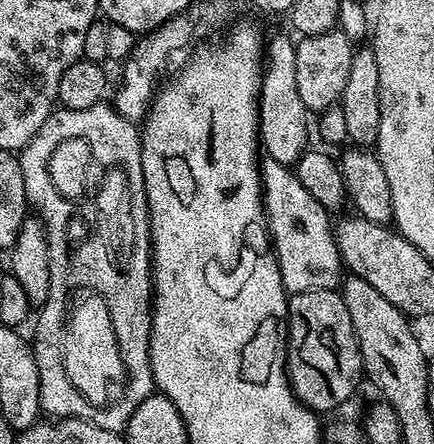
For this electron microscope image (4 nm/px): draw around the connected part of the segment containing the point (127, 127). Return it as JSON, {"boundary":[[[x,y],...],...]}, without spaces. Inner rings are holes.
{"boundary":[[[101,103],[94,107],[86,107],[82,111],[57,108],[42,127],[30,139],[30,143],[19,150],[20,166],[22,167],[22,179],[26,183],[26,195],[28,199],[34,199],[31,208],[37,214],[44,209],[44,199],[50,195],[58,195],[52,179],[50,179],[50,162],[52,155],[66,143],[74,143],[79,150],[86,155],[90,162],[93,174],[104,175],[109,172],[108,165],[117,165],[117,170],[122,171],[126,167],[131,168],[131,176],[135,177],[136,184],[143,184],[140,167],[142,157],[140,155],[140,134],[133,122],[127,121],[120,112],[108,103]]]}

